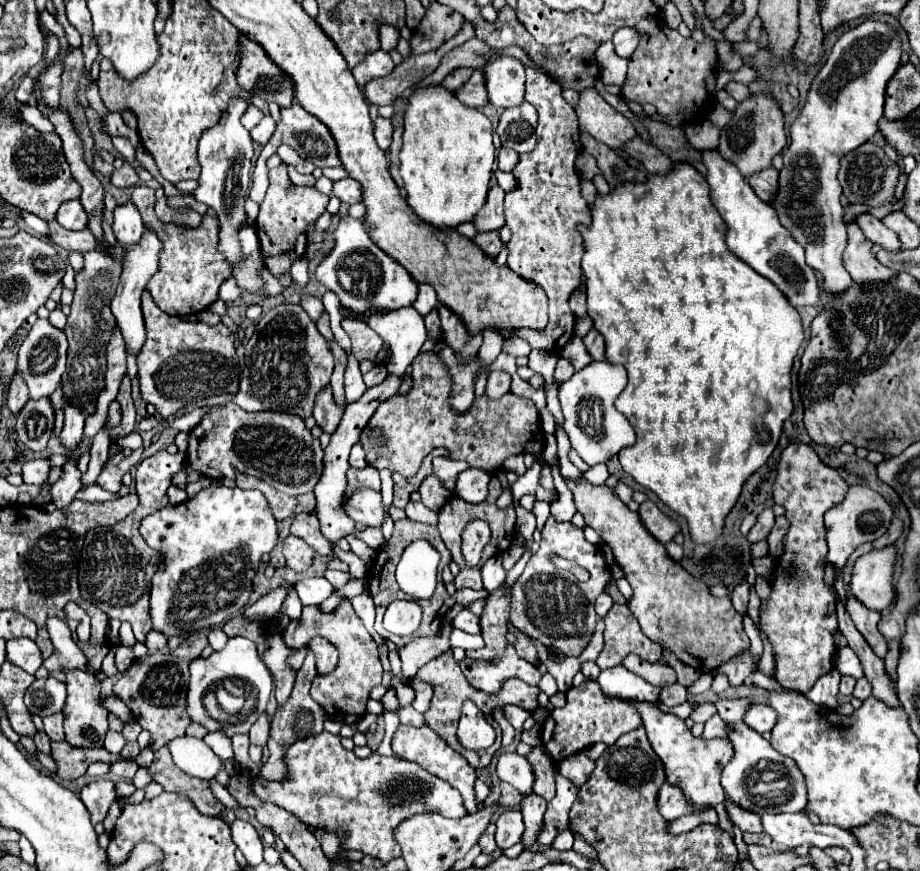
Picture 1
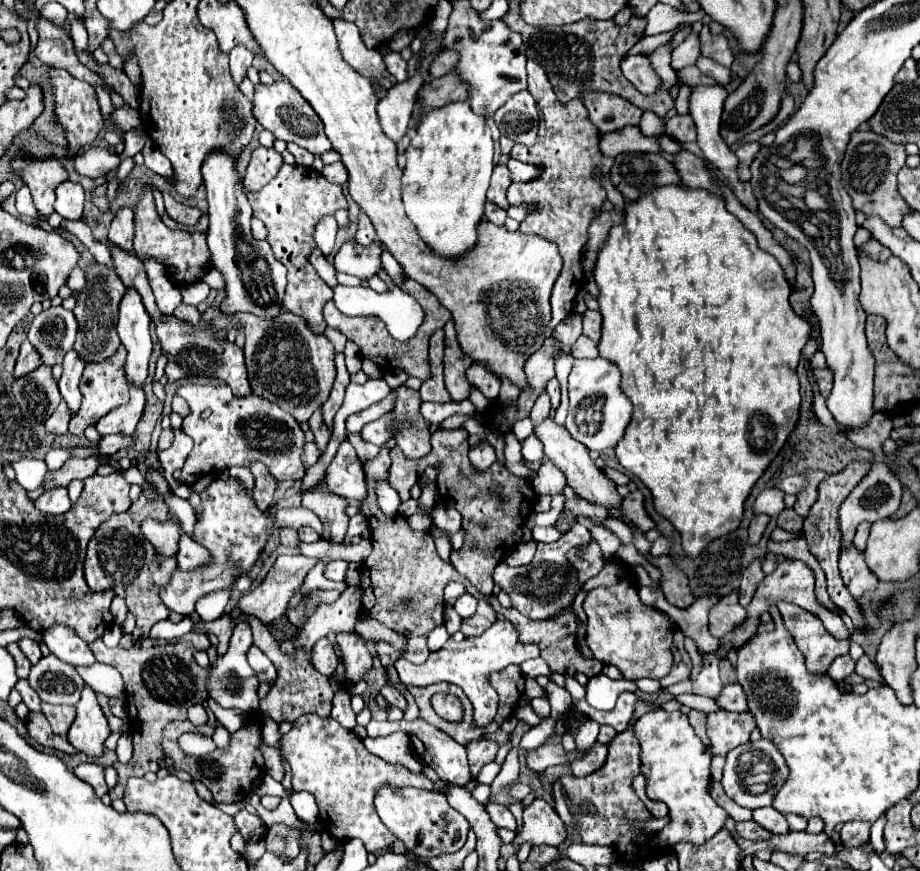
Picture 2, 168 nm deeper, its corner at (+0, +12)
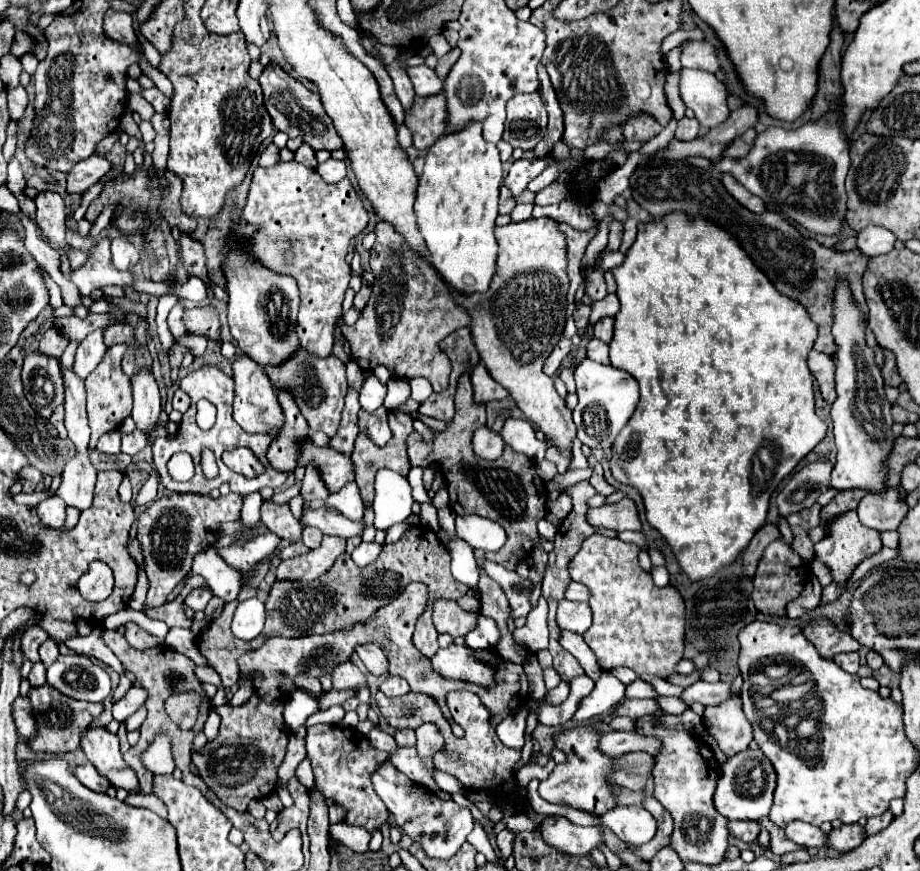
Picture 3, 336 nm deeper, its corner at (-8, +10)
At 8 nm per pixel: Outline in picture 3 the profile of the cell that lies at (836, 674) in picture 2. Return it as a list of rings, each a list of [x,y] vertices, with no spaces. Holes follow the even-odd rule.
[[[843,653],[843,655],[835,655],[835,663],[845,669],[847,673],[857,673],[859,669],[859,653]]]

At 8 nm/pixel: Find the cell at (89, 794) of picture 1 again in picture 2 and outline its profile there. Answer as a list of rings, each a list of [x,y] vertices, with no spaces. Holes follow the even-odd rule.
[[[95,763],[77,765],[77,767],[73,769],[73,773],[75,773],[75,775],[77,775],[81,781],[89,783],[89,785],[95,789],[97,797],[103,797],[105,793],[109,793],[109,787],[107,787],[107,783],[105,783],[105,777],[103,777],[105,769],[103,769],[101,765],[95,765]]]

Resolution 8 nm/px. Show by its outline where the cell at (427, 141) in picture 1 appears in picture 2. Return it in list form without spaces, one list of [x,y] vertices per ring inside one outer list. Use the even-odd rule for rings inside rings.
[[[455,101],[451,105],[443,105],[443,109],[431,109],[431,113],[423,113],[421,123],[415,129],[415,135],[405,151],[407,157],[407,165],[403,169],[403,179],[401,179],[401,193],[403,193],[403,203],[405,203],[405,211],[409,215],[409,219],[415,223],[415,227],[419,229],[419,235],[423,237],[423,241],[427,245],[431,245],[431,249],[435,249],[437,255],[441,257],[459,257],[465,251],[469,251],[475,241],[477,241],[477,223],[483,217],[483,207],[485,207],[485,193],[489,189],[489,179],[491,179],[491,171],[493,171],[493,139],[491,139],[491,131],[487,129],[487,121],[485,117],[479,117],[477,113],[473,113],[469,101]]]

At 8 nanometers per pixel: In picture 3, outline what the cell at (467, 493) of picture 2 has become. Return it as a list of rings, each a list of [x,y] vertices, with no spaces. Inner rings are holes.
[[[463,373],[463,377],[459,379],[459,387],[455,393],[455,417],[447,423],[447,429],[441,431],[431,443],[429,443],[429,453],[419,453],[419,441],[413,437],[409,439],[409,443],[415,441],[415,447],[409,447],[409,461],[413,467],[427,467],[429,463],[439,463],[443,477],[445,477],[445,487],[449,491],[449,507],[457,513],[457,515],[479,515],[479,517],[487,517],[499,525],[503,525],[505,533],[507,533],[507,543],[497,551],[497,553],[487,553],[489,561],[495,561],[503,567],[509,567],[509,571],[515,571],[517,563],[521,559],[525,559],[533,547],[539,541],[539,533],[537,533],[537,521],[545,517],[545,503],[547,503],[547,491],[545,491],[545,483],[541,479],[537,479],[537,473],[533,475],[533,461],[527,455],[515,453],[511,447],[505,447],[503,455],[497,461],[483,461],[475,455],[473,447],[471,447],[471,437],[473,431],[485,425],[485,405],[477,405],[473,401],[473,389],[471,389],[471,381],[469,375]]]

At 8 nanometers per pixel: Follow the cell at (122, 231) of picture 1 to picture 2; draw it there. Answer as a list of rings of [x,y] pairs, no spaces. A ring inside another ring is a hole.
[[[119,207],[115,213],[115,219],[109,229],[109,241],[121,249],[133,251],[131,241],[135,237],[135,213],[129,207]]]

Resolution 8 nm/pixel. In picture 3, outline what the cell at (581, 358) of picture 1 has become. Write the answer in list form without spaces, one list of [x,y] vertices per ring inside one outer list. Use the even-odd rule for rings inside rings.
[[[593,337],[587,345],[587,357],[597,363],[609,363],[609,345]]]

